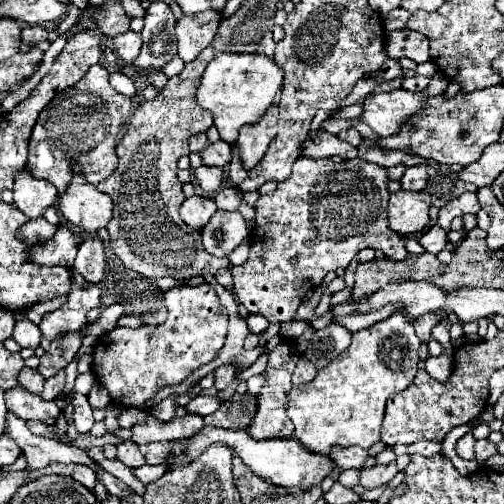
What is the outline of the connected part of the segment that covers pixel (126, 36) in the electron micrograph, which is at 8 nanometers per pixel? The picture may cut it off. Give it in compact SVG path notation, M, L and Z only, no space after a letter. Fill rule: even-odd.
M127 31L119 37L113 39L113 45L115 45L115 55L123 61L123 63L133 63L135 57L139 55L139 49L141 49L141 35L139 33L133 33L133 31Z

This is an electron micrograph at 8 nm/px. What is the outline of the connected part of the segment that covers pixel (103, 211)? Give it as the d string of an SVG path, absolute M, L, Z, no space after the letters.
M75 169L71 185L59 201L59 211L71 225L89 235L97 235L97 231L107 227L113 217L113 201L109 195L97 191L95 185L89 185L79 169Z

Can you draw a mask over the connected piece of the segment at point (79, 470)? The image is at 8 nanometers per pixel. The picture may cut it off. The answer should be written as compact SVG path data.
M77 465L71 477L73 477L75 481L79 481L81 485L85 485L87 489L95 491L95 483L97 483L97 479L95 479L95 473L93 473L89 467L85 467L85 465Z

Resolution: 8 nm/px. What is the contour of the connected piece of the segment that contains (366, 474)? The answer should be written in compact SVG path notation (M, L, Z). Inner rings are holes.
M387 463L387 465L375 465L371 469L361 471L361 485L365 489L375 489L379 485L389 483L397 473L397 463Z

